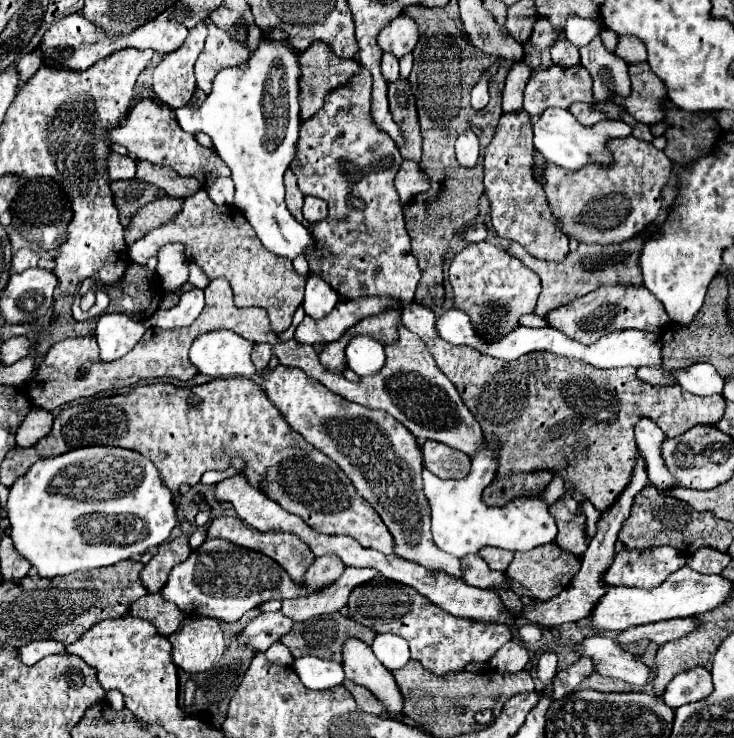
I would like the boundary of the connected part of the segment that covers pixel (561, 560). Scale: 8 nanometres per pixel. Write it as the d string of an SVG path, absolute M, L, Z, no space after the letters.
M544 544L540 548L532 548L528 552L514 552L514 558L510 562L510 566L506 568L506 576L522 586L526 586L534 598L538 600L550 600L556 594L560 594L568 582L576 576L576 572L580 570L580 558L570 556L560 552L556 546L552 544Z

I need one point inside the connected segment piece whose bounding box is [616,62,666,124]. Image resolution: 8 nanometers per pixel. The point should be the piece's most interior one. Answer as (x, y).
(647, 89)

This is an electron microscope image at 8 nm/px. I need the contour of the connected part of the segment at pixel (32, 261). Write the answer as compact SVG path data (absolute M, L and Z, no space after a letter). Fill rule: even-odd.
M22 248L12 258L12 270L22 272L26 268L36 268L36 262L38 262L38 254L30 248Z

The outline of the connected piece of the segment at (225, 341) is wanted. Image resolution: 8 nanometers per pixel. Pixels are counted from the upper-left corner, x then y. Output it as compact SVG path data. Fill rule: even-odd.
M220 330L196 338L188 356L200 374L212 378L254 376L256 368L250 360L252 342L236 336L234 332Z

